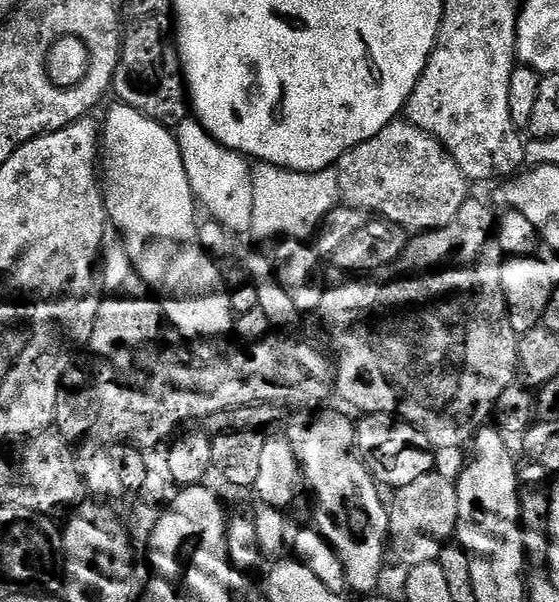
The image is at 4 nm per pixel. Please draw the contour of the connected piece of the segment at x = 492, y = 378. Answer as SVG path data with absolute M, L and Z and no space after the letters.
M463 206L454 211L453 217L436 230L420 233L404 245L403 251L394 262L381 266L370 276L359 276L356 282L343 282L332 290L327 290L319 298L319 322L327 333L327 338L335 354L333 360L333 392L349 408L361 412L363 416L394 416L398 421L415 427L423 435L426 445L435 450L443 448L463 448L474 439L477 431L484 425L483 420L490 417L491 411L503 391L515 380L516 343L509 334L495 334L491 314L487 311L487 286L483 281L487 274L479 261L487 246L487 214L479 206Z

